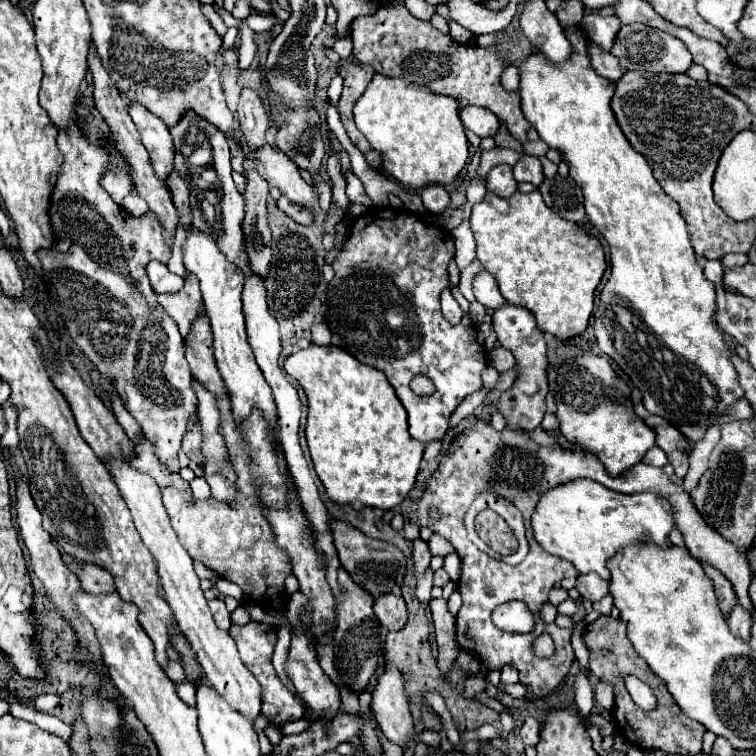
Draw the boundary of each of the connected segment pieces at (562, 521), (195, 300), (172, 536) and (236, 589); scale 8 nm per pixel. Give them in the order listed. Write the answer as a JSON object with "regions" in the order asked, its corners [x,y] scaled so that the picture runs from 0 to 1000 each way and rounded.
{"regions":[[[[761,634],[739,642],[710,665],[702,684],[708,716],[729,734],[755,742],[766,758],[787,755],[795,766],[806,769],[803,739],[832,721],[864,718],[869,724],[888,724],[885,705],[893,694],[888,663],[872,652],[853,649],[845,655],[824,655],[798,644],[782,634]]],[[[247,361],[245,364],[245,380],[237,388],[229,388],[229,390],[226,388],[208,390],[208,401],[237,430],[237,438],[242,443],[247,443],[253,427],[261,419],[263,403],[266,403],[266,388],[263,388],[263,377],[261,377],[261,366]]],[[[142,602],[139,612],[142,612],[142,620],[144,620],[152,642],[157,644],[173,681],[176,681],[179,697],[181,697],[192,724],[202,731],[202,737],[208,742],[216,787],[231,811],[231,821],[234,821],[239,837],[247,843],[253,858],[258,861],[261,874],[269,882],[274,901],[313,940],[319,940],[324,948],[329,948],[329,954],[335,954],[345,943],[345,906],[332,893],[332,888],[316,874],[316,864],[313,864],[313,856],[311,856],[311,848],[306,845],[306,840],[300,835],[287,832],[279,806],[274,803],[274,795],[269,790],[269,779],[263,776],[263,763],[255,753],[255,739],[250,737],[247,726],[237,718],[234,705],[226,697],[224,681],[218,679],[218,671],[213,663],[213,647],[210,647],[208,636],[202,636],[202,631],[173,618],[168,610],[163,610],[152,602]]],[[[291,765],[287,769],[286,775],[292,786],[310,790],[315,796],[323,794],[323,784],[320,779],[315,774],[306,771],[306,769]]]]}

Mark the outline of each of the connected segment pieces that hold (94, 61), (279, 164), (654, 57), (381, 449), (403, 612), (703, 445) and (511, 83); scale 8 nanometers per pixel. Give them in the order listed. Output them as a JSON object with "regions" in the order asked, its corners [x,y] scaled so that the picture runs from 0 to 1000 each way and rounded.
{"regions":[[[[120,54],[120,60],[118,60],[118,73],[115,73],[115,83],[118,83],[118,94],[123,97],[123,112],[126,112],[126,123],[123,123],[123,128],[126,128],[126,144],[136,152],[139,163],[144,165],[144,171],[149,171],[152,192],[155,192],[155,200],[163,205],[163,213],[171,213],[171,231],[176,234],[176,253],[179,253],[184,261],[189,261],[189,263],[194,266],[197,276],[200,276],[200,279],[205,279],[205,282],[213,287],[216,300],[218,300],[218,319],[221,319],[221,321],[226,321],[226,319],[229,319],[231,300],[234,300],[234,290],[237,290],[237,287],[234,287],[234,276],[231,276],[229,263],[226,263],[226,255],[224,255],[224,250],[216,245],[216,239],[205,231],[205,224],[202,224],[202,218],[200,218],[200,213],[197,213],[197,202],[194,202],[194,197],[187,192],[184,176],[181,176],[181,171],[179,171],[179,163],[173,160],[173,155],[171,155],[171,149],[168,149],[168,134],[163,131],[163,126],[157,123],[157,118],[149,112],[149,107],[147,107],[144,97],[142,97],[142,94],[139,94],[139,89],[134,86],[134,75],[128,75],[128,67],[126,67],[126,65],[128,65],[128,62],[126,62],[126,60],[123,60],[123,54]]],[[[356,192],[345,194],[340,200],[340,224],[358,247],[366,247],[388,269],[414,276],[419,266],[417,247],[398,237],[393,218],[382,208],[377,208],[377,202]]],[[[835,30],[835,33],[821,33],[813,57],[808,62],[808,70],[819,78],[819,86],[824,94],[861,94],[861,97],[906,97],[914,89],[914,70],[906,62],[903,54],[896,49],[861,38],[851,30]]],[[[409,456],[406,462],[382,470],[374,485],[406,520],[406,586],[417,623],[430,642],[435,660],[448,668],[478,663],[485,671],[501,671],[507,676],[530,668],[541,649],[549,644],[560,589],[541,575],[536,538],[525,528],[522,515],[515,509],[512,499],[493,485],[472,480],[462,467],[438,456]]],[[[509,784],[509,787],[504,787],[504,790],[496,792],[493,806],[496,806],[499,819],[504,821],[504,827],[509,832],[525,835],[538,821],[538,806],[536,806],[536,795],[533,795],[530,787]]],[[[944,562],[935,567],[931,579],[914,591],[911,623],[903,635],[907,651],[922,644],[930,626],[937,620],[938,603],[954,579],[954,563]]],[[[676,86],[673,91],[668,91],[663,107],[665,107],[665,115],[668,115],[668,118],[681,120],[681,118],[684,118],[684,110],[687,110],[687,89]]]]}

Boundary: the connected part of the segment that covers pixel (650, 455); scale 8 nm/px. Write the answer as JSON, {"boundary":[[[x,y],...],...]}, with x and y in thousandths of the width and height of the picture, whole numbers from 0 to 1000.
{"boundary":[[[866,589],[864,594],[856,597],[856,602],[851,604],[851,612],[864,615],[864,618],[877,618],[877,615],[882,612],[882,602],[880,602],[880,599]]]}

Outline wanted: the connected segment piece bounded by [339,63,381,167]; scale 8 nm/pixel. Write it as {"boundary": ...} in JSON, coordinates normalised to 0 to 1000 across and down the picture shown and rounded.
{"boundary":[[[456,83],[448,89],[448,99],[454,102],[456,112],[454,112],[454,123],[451,123],[451,134],[448,134],[448,152],[454,160],[454,168],[459,171],[459,179],[464,181],[464,187],[483,202],[485,213],[491,221],[501,221],[504,218],[504,208],[501,202],[488,192],[488,187],[483,184],[483,179],[478,179],[478,173],[472,171],[470,160],[467,160],[467,139],[472,136],[472,131],[480,126],[483,115],[488,112],[488,107],[493,104],[496,94],[488,86],[470,86],[470,83]]]}

